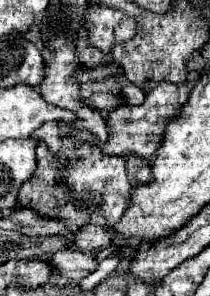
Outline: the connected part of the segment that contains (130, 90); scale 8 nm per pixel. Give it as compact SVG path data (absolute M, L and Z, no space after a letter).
M128 83L124 89L122 89L122 95L124 99L130 103L130 105L140 105L146 97L146 93L142 89L138 89L134 83Z

